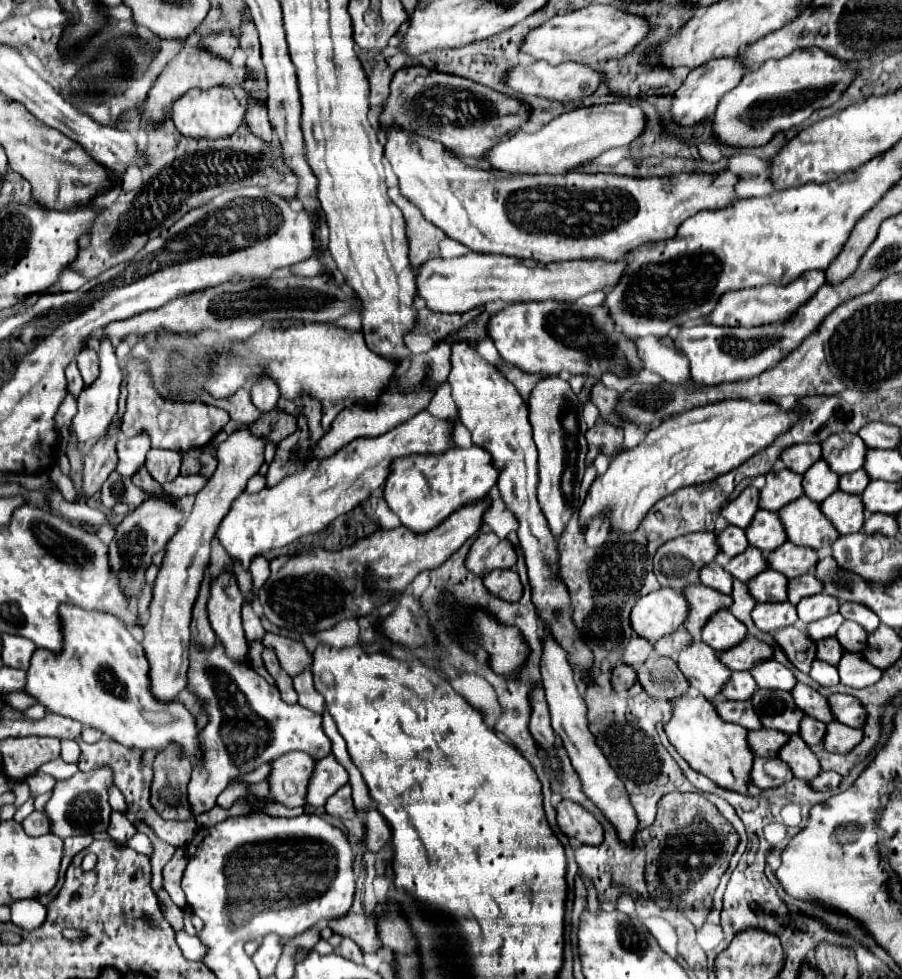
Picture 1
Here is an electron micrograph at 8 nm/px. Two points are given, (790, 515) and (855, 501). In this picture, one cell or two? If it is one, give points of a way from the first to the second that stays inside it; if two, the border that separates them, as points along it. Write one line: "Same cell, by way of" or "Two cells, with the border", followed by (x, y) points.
Two cells, with the border (820, 503), (821, 512), (827, 517), (827, 520), (829, 520), (829, 522), (833, 524), (834, 529), (837, 530), (840, 537)

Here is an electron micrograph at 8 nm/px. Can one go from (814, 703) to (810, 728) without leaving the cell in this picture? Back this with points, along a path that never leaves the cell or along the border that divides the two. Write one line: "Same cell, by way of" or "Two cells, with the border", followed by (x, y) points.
Two cells, with the border (804, 715), (810, 716), (811, 718), (816, 718), (817, 720), (820, 720), (821, 722), (824, 722), (827, 725)

